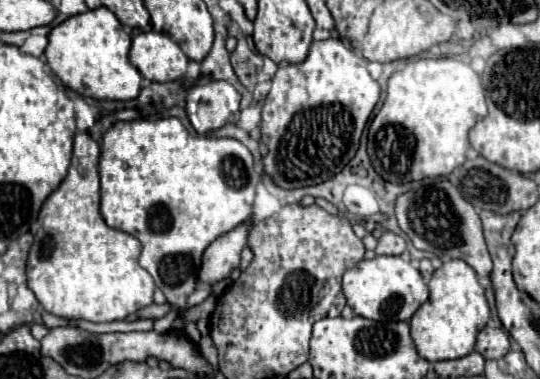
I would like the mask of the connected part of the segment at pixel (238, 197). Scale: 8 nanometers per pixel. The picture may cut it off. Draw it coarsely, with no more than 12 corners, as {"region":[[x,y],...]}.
{"region":[[179,118],[101,136],[101,216],[171,312],[253,214],[239,140]]}

